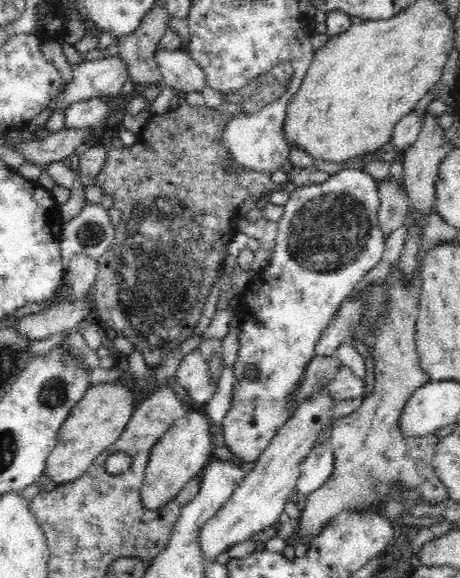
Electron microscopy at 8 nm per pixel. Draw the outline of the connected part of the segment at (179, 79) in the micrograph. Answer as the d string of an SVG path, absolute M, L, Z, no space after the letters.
M156 50L155 60L162 72L162 81L176 93L183 95L202 92L207 86L206 72L192 60L188 52L180 50Z

